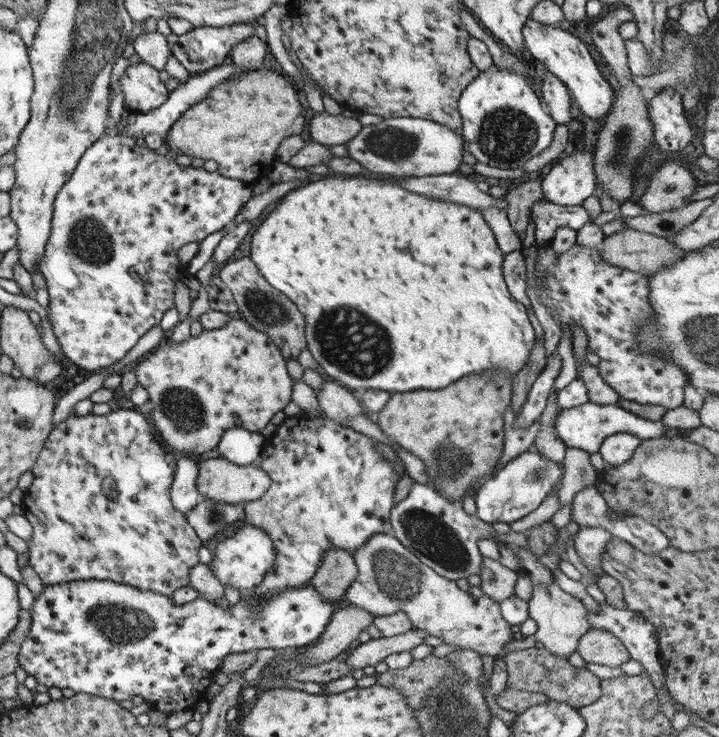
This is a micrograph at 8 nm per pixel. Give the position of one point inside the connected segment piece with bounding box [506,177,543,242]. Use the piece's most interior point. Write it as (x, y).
(527, 192)

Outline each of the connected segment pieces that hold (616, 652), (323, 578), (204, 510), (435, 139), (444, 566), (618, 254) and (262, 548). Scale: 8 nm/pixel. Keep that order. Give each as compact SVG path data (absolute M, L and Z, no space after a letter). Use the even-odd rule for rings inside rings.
M588 629L580 637L577 651L586 662L602 666L618 667L631 658L625 644L604 629Z
M330 549L323 554L320 568L310 583L322 598L328 602L338 602L357 577L357 572L358 567L352 552Z
M206 497L186 514L187 521L202 541L212 540L218 532L222 532L226 526L243 519L244 516L244 504L233 505Z
M393 117L385 119L380 124L362 127L362 130L345 145L348 156L370 172L396 177L414 177L453 174L458 171L463 163L464 143L462 136L433 120Z
M415 482L408 496L393 505L390 515L392 535L402 546L434 572L453 581L480 574L482 556L476 542L479 538L490 538L495 531L491 524L463 509L463 498L451 503L432 486Z
M628 228L609 236L606 235L603 238L600 249L601 257L605 258L606 262L646 276L658 272L662 267L671 265L688 253L688 251L682 250L679 246L675 246L667 238Z
M246 523L232 537L218 543L215 547L216 559L210 566L215 577L226 587L232 587L243 594L250 593L264 578L275 563L275 548L271 536L257 526Z

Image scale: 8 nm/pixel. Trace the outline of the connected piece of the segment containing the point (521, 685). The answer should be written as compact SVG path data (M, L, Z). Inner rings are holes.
M531 647L520 651L510 651L510 653L505 655L504 659L508 675L507 686L511 686L511 688L521 691L538 692L546 695L551 700L555 700L556 702L562 701L578 708L591 705L601 695L601 679L598 676L594 675L587 668L572 666L569 657L553 655L546 647L540 649Z

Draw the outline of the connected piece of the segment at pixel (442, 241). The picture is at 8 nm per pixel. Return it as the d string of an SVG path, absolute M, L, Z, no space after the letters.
M332 174L323 178L317 177L285 194L252 235L249 257L262 276L276 290L283 292L304 314L307 350L326 374L347 389L382 390L394 394L420 389L446 389L450 384L472 373L504 373L514 378L515 374L526 366L530 350L536 342L536 332L530 323L526 307L512 297L506 287L502 264L505 255L498 246L495 234L483 219L480 209L412 194L411 190L406 190L392 181Z

